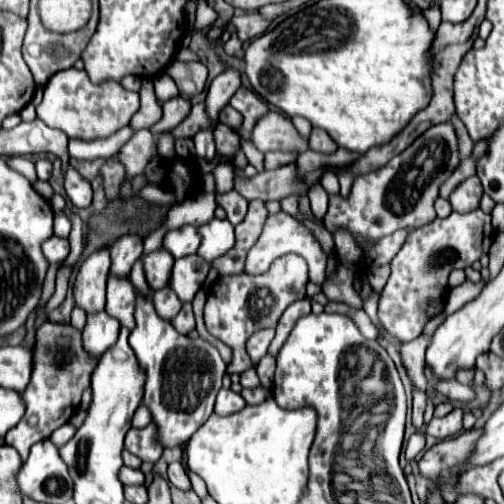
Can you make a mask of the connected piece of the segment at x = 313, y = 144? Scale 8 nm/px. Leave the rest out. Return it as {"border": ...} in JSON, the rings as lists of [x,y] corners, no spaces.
{"border":[[[312,128],[312,134],[310,134],[310,150],[314,152],[322,152],[322,154],[332,154],[336,152],[336,142],[320,128]]]}

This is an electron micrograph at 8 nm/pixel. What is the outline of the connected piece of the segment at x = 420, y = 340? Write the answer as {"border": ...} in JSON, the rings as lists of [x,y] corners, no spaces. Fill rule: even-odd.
{"border":[[[422,334],[416,340],[412,340],[400,348],[408,382],[412,388],[416,388],[420,392],[426,390],[426,386],[428,386],[428,380],[424,376],[424,352],[428,348],[428,342],[430,342],[430,338],[426,334]]]}

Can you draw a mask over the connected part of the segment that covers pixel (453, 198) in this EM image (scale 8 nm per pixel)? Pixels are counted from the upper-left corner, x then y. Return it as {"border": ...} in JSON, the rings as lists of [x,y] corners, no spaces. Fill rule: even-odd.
{"border":[[[470,176],[470,178],[466,178],[464,182],[460,182],[460,184],[454,188],[454,192],[450,194],[448,202],[450,202],[452,210],[456,210],[456,212],[466,212],[466,210],[478,208],[480,196],[482,196],[482,184],[478,182],[476,176]]]}

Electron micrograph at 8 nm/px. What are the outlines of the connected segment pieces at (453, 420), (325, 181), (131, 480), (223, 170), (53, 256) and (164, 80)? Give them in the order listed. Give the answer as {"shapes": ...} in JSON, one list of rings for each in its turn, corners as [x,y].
{"shapes":[[[[454,408],[454,410],[452,410],[448,416],[444,416],[444,418],[432,418],[432,420],[426,424],[426,434],[428,434],[428,436],[434,436],[434,438],[438,438],[438,440],[456,436],[460,430],[462,430],[462,410],[460,410],[460,408]]],[[[326,172],[321,180],[320,184],[322,184],[323,188],[328,192],[329,195],[337,194],[340,191],[340,185],[338,181],[338,177],[333,172]]],[[[122,466],[120,468],[120,480],[122,480],[122,484],[144,484],[144,474],[140,470]]],[[[224,162],[224,164],[218,164],[218,168],[214,170],[214,176],[216,176],[216,192],[228,192],[232,190],[232,178],[234,178],[236,170],[230,162]]],[[[52,236],[52,238],[48,238],[48,240],[42,244],[42,252],[44,252],[44,256],[46,256],[46,260],[48,260],[50,264],[58,264],[58,262],[62,262],[62,260],[68,256],[70,244],[68,244],[66,238]]],[[[158,76],[156,80],[154,80],[154,86],[156,86],[156,96],[164,102],[164,100],[170,100],[170,98],[174,98],[174,96],[178,96],[180,92],[178,92],[178,86],[174,84],[174,80],[172,78],[168,78],[168,76]]]]}

